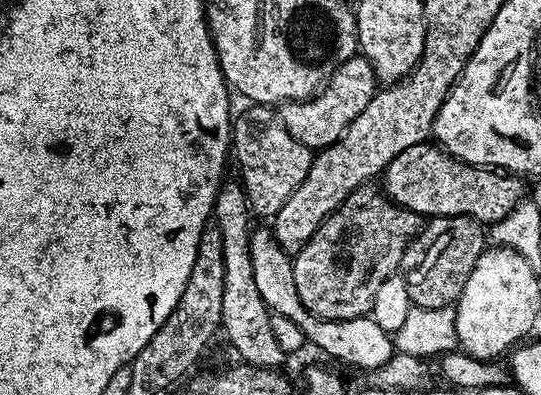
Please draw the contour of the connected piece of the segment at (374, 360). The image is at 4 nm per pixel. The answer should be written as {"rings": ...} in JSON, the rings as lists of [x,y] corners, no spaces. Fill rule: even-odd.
{"rings":[[[254,229],[251,239],[253,267],[255,268],[255,284],[263,296],[266,306],[273,314],[285,316],[293,320],[305,334],[306,343],[310,347],[318,346],[323,353],[339,358],[351,366],[359,366],[366,372],[378,370],[395,353],[395,342],[391,334],[379,328],[372,316],[352,318],[342,322],[331,322],[328,318],[316,318],[299,300],[299,292],[295,288],[293,275],[293,258],[290,251],[283,249],[277,242],[272,229]]]}

